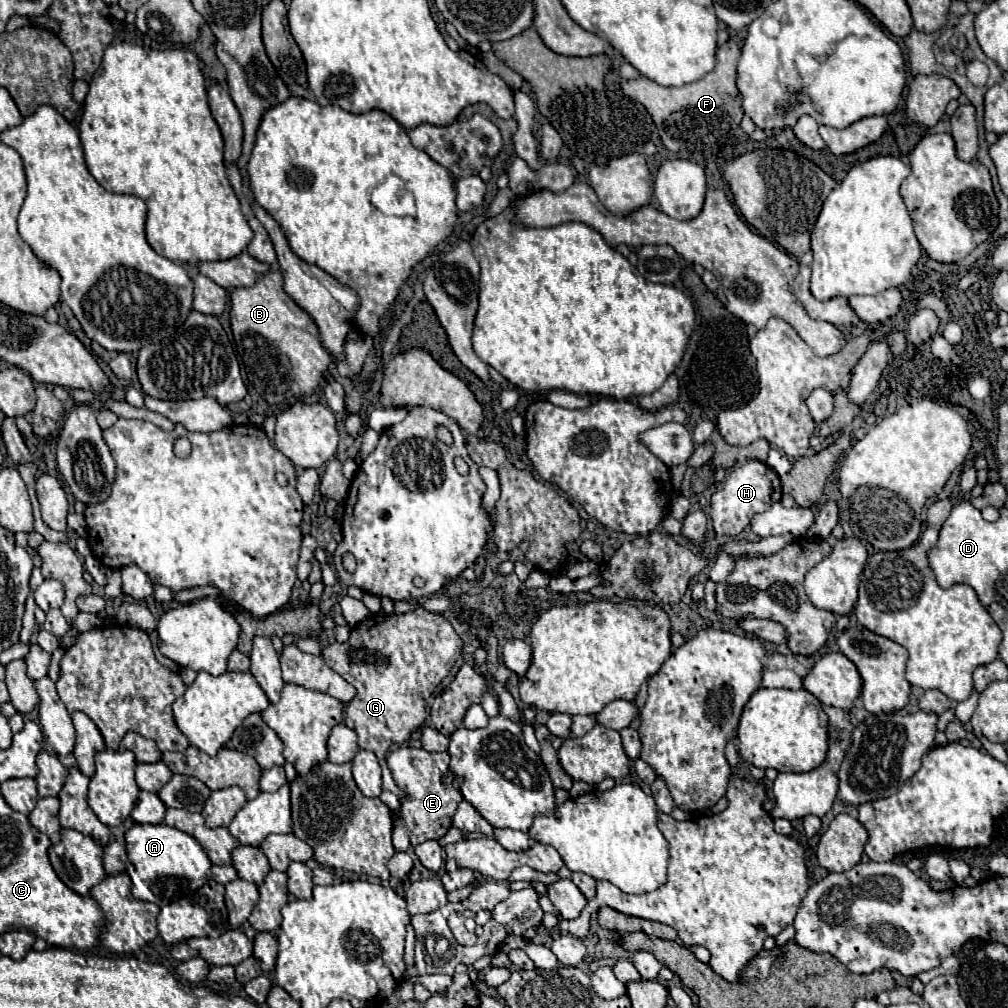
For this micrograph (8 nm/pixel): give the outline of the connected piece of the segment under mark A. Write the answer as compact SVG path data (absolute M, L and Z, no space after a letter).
M133 824L125 832L129 862L161 904L177 902L199 890L211 878L211 860L197 840L167 824Z

